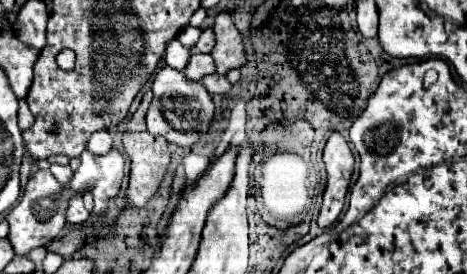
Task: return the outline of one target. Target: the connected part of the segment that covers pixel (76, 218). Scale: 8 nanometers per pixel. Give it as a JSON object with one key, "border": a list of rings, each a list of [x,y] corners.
{"border":[[[76,194],[70,198],[70,204],[68,204],[68,210],[66,210],[66,220],[70,224],[84,224],[88,220],[90,212],[84,208],[82,204],[82,196]]]}

